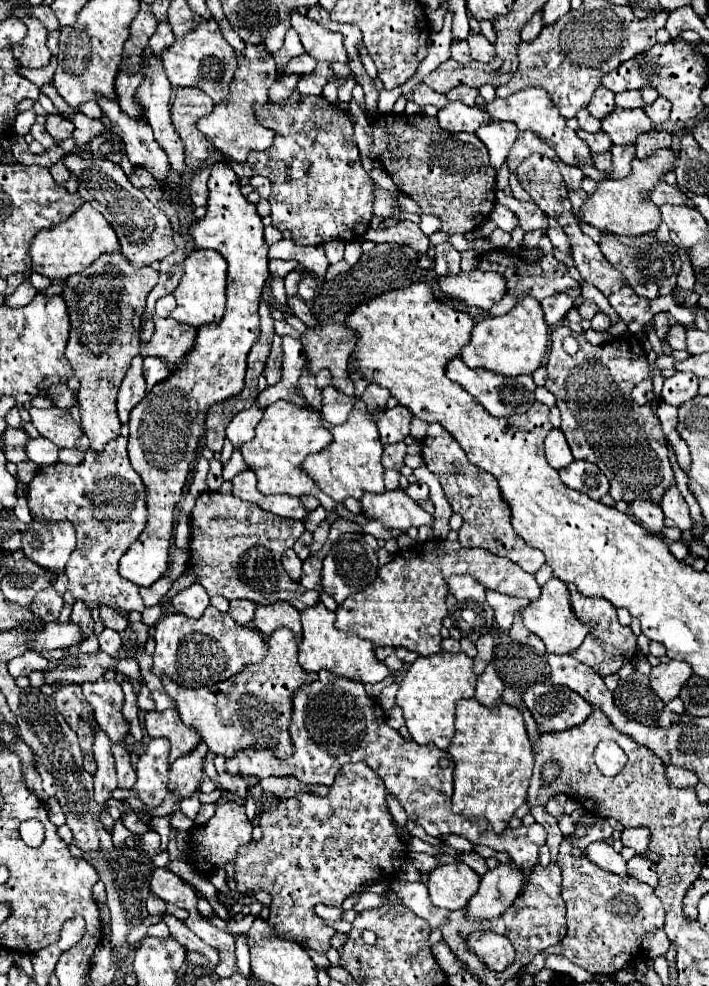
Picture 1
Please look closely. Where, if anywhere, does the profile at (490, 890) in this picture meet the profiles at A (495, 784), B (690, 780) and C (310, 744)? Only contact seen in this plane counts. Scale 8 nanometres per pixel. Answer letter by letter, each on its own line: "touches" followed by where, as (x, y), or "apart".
A: apart
B: apart
C: touches (519, 866)

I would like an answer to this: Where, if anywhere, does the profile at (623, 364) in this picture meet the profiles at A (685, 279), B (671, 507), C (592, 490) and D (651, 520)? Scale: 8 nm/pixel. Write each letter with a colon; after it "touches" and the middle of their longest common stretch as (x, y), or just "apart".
A: apart
B: touches (664, 492)
C: touches (599, 469)
D: touches (645, 499)

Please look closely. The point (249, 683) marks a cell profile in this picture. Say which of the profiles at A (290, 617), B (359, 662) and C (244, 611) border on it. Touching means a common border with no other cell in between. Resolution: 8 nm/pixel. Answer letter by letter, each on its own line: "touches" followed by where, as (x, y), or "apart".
A: touches (288, 628)
B: touches (300, 665)
C: apart

